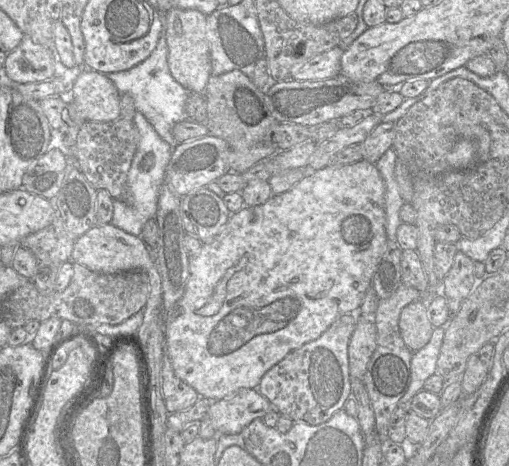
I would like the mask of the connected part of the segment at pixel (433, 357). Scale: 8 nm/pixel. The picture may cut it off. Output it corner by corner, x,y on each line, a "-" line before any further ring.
434,327
429,342
420,350
412,353
410,383
398,407
409,409
411,399
423,389
424,382
436,373
436,364
444,339
445,327

